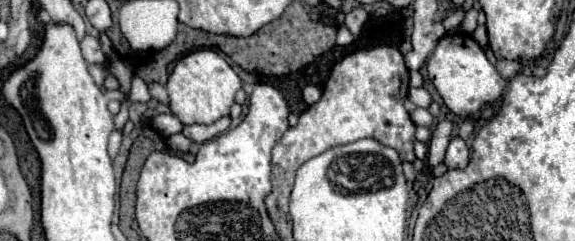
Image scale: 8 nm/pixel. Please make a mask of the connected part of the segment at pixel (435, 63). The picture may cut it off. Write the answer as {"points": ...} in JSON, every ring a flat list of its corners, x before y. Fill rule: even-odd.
{"points":[[455,33,455,35,445,35,437,49,433,51,429,63,427,63,427,73,435,89,439,91,441,99,445,105,459,117,469,117,475,111,479,111,483,105,493,103,501,97,507,81,497,73,497,69,487,61,483,49,477,45,475,39,467,33]]}

